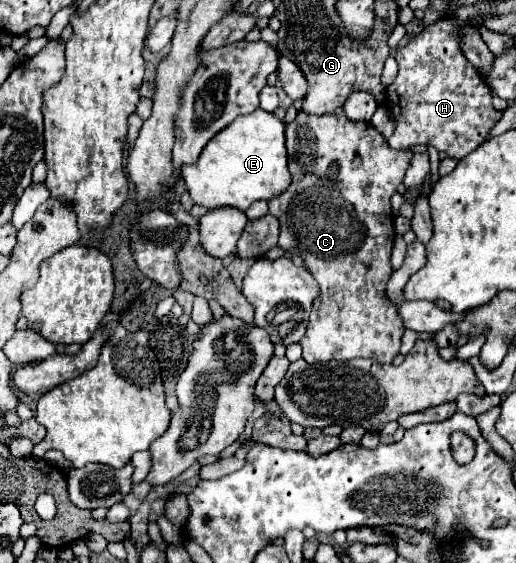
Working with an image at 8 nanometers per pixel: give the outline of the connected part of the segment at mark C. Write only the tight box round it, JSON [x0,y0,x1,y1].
[269,108,413,364]

